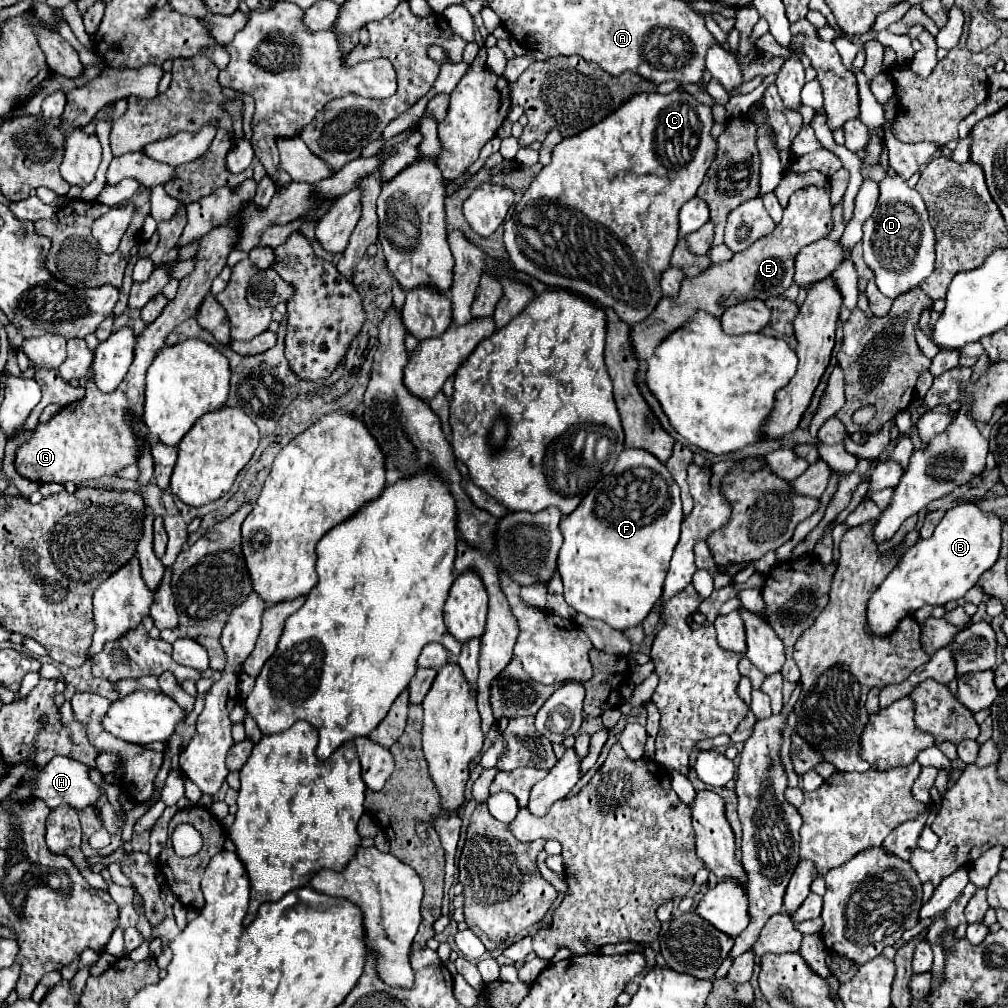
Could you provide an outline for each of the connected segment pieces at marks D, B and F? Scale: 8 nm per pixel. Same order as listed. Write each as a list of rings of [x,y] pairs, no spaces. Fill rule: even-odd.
[[[895,173],[879,181],[879,201],[871,217],[863,223],[863,257],[875,273],[881,293],[895,299],[933,273],[935,233],[927,221],[927,209],[921,195],[907,187],[905,179]]]
[[[963,503],[945,513],[933,537],[917,541],[905,551],[895,569],[871,595],[867,607],[867,631],[871,635],[891,635],[903,617],[913,615],[923,605],[945,605],[961,599],[975,587],[981,573],[989,571],[1001,547],[1001,521],[993,513],[981,513],[977,505]]]
[[[623,449],[613,471],[605,475],[585,495],[581,505],[559,523],[563,547],[557,563],[565,585],[565,601],[575,611],[591,619],[601,619],[619,631],[639,625],[663,593],[663,579],[669,569],[673,549],[679,541],[681,521],[683,513],[679,485],[673,481],[667,467],[643,449]]]

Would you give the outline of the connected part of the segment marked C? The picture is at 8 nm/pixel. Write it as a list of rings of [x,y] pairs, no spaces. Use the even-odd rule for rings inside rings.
[[[675,89],[673,93],[669,95],[659,95],[659,93],[653,93],[653,95],[637,95],[637,97],[631,97],[627,101],[627,105],[621,105],[621,109],[617,109],[617,113],[613,117],[607,117],[607,121],[601,121],[601,125],[593,125],[593,129],[587,129],[585,133],[579,133],[577,137],[569,137],[569,139],[563,139],[559,145],[555,145],[553,149],[553,159],[547,167],[541,169],[541,173],[535,177],[535,181],[529,185],[529,193],[527,195],[527,205],[533,207],[535,211],[539,211],[543,215],[543,219],[519,219],[517,215],[505,223],[505,235],[503,235],[503,241],[505,241],[505,247],[507,247],[507,253],[509,253],[509,259],[513,263],[513,267],[521,273],[529,273],[531,277],[537,277],[537,281],[545,283],[545,285],[553,285],[553,287],[561,287],[561,289],[569,289],[569,291],[575,291],[575,293],[581,293],[581,295],[587,295],[591,297],[593,301],[597,301],[599,305],[603,307],[611,307],[615,309],[615,313],[619,315],[619,319],[623,319],[625,323],[637,323],[637,321],[643,321],[657,305],[657,299],[661,299],[661,287],[659,287],[659,279],[661,279],[661,273],[663,269],[669,267],[669,259],[671,259],[671,253],[677,245],[677,231],[679,231],[679,209],[685,201],[689,201],[691,197],[695,197],[713,157],[715,157],[715,151],[717,151],[717,143],[715,139],[709,135],[713,127],[713,117],[711,117],[711,107],[707,105],[701,105],[697,99],[689,97],[689,93],[681,91],[681,89]],[[537,221],[547,221],[547,229],[541,233],[537,229]],[[521,229],[535,229],[539,233],[539,243],[529,243],[525,239],[525,235],[521,233]]]

